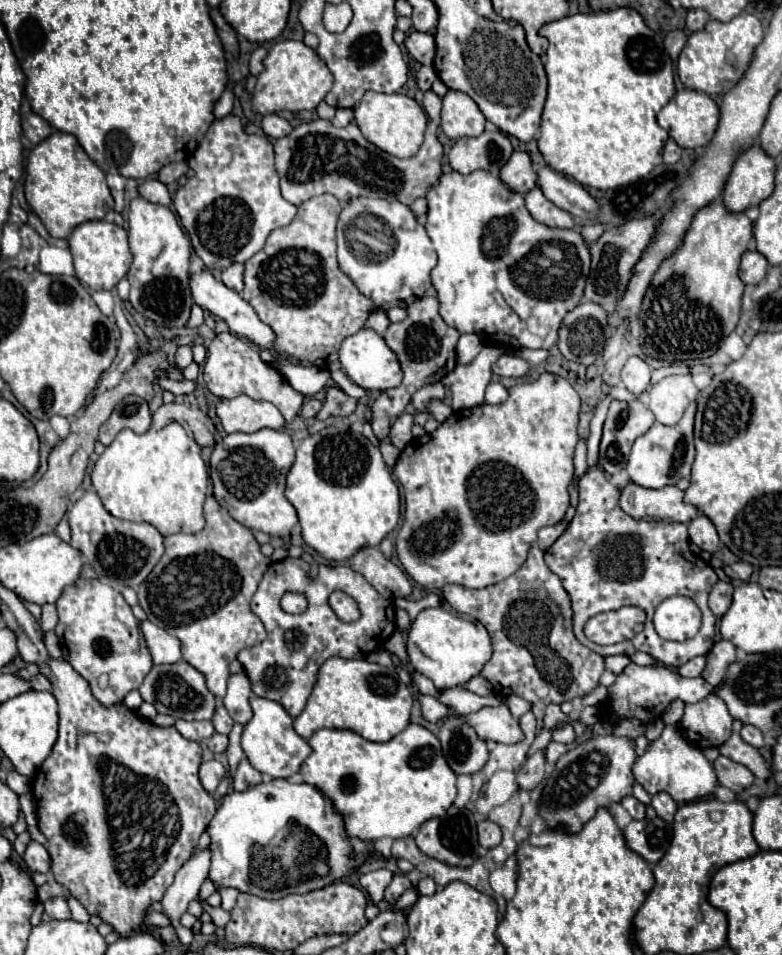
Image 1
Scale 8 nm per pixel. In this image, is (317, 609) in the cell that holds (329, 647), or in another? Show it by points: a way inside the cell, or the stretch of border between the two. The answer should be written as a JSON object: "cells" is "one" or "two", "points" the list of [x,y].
{"cells":"one","points":[[325,629]]}

